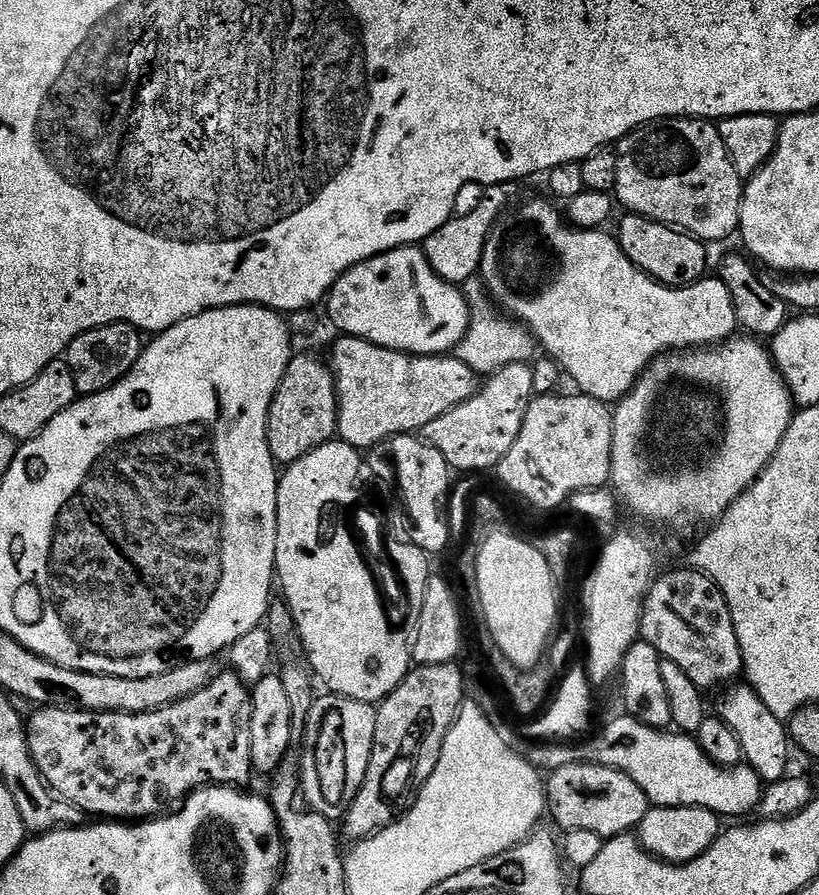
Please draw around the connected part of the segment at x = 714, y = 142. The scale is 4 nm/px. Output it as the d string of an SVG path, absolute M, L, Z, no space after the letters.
M676 118L671 122L653 122L645 127L636 128L630 135L624 137L615 145L614 151L618 158L618 182L616 183L615 199L625 204L629 213L644 216L647 220L656 220L660 224L671 224L672 227L687 232L697 240L711 242L711 240L724 240L728 235L735 233L740 226L740 204L744 200L744 184L734 170L734 162L730 162L730 154L726 154L726 146L722 146L719 127L715 123L703 118Z

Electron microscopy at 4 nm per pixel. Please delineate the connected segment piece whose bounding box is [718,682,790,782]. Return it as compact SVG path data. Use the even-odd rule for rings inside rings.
M747 682L733 683L724 694L725 696L720 700L718 715L738 737L744 755L743 763L752 767L764 782L784 779L790 772L790 768L788 768L790 737L785 721L778 719L766 707L766 702L762 702L762 698L758 698L758 694Z

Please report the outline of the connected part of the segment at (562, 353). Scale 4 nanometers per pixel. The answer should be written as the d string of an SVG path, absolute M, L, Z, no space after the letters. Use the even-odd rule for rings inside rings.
M551 199L548 200L528 200L525 204L520 205L517 203L515 207L505 212L497 220L486 238L486 246L482 250L482 262L478 275L483 280L483 287L486 289L488 296L512 320L523 322L526 325L528 331L535 336L537 345L559 364L565 377L568 378L569 376L570 379L576 380L577 386L580 387L577 389L583 395L600 400L603 404L609 406L615 405L623 400L624 395L634 387L637 378L647 370L651 360L655 360L656 357L663 356L673 350L715 346L729 339L735 333L732 331L737 331L736 311L732 305L732 299L726 290L726 286L719 278L712 278L712 280L711 278L705 278L696 284L688 285L686 288L669 288L666 284L660 284L653 280L651 276L647 276L642 270L638 270L638 266L634 266L634 262L630 262L630 258L626 258L626 254L620 249L619 239L615 235L607 236L607 231L604 230L589 230L573 226L562 215L561 209L559 212L555 208L557 205Z

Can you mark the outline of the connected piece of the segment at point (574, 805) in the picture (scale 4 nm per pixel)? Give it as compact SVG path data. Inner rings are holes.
M593 763L562 766L546 780L546 808L560 830L594 830L605 838L623 836L639 829L650 803L634 779L618 769Z

